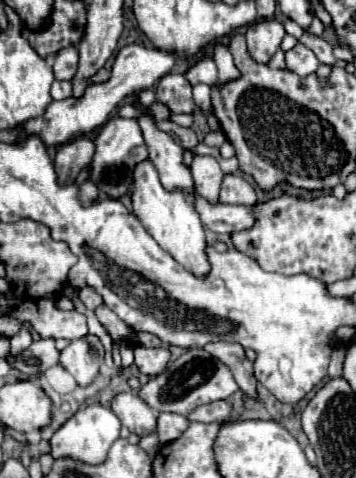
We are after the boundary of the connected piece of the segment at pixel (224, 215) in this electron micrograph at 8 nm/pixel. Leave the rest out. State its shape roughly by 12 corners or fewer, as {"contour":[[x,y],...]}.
{"contour":[[195,194],[193,208],[211,232],[253,226],[249,206],[211,204]]}

